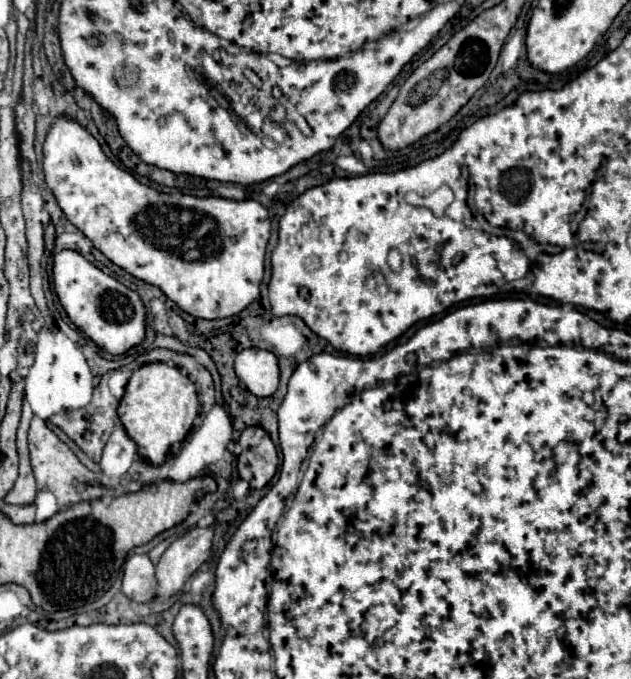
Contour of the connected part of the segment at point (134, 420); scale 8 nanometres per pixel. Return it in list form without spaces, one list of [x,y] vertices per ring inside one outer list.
[[[154,362],[140,366],[126,384],[126,394],[120,400],[118,416],[128,436],[138,444],[138,452],[152,464],[162,464],[168,450],[180,444],[190,432],[194,418],[198,416],[200,402],[196,384],[178,368],[166,362]]]

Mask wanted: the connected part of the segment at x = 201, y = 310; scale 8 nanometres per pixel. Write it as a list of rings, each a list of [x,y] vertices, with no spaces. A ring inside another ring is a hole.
[[[58,116],[48,134],[46,134],[46,140],[44,140],[44,178],[46,178],[46,184],[48,188],[52,190],[58,206],[62,208],[62,212],[66,214],[66,218],[76,226],[80,228],[94,244],[96,250],[100,250],[108,260],[112,260],[116,266],[120,266],[122,270],[126,270],[128,274],[152,284],[152,286],[158,286],[172,302],[176,302],[184,312],[196,316],[196,318],[208,318],[208,320],[214,320],[214,318],[228,318],[228,316],[236,316],[238,312],[242,312],[250,302],[254,302],[260,294],[260,282],[264,278],[264,258],[266,258],[266,244],[268,244],[268,238],[270,238],[270,226],[268,224],[268,210],[256,202],[256,200],[226,200],[226,198],[218,198],[218,196],[206,196],[206,198],[196,198],[196,196],[190,196],[190,194],[162,194],[150,186],[144,186],[140,184],[130,172],[126,170],[120,170],[112,160],[108,160],[108,156],[102,152],[102,146],[100,142],[86,130],[78,124],[78,120],[74,118],[68,118],[68,116]]]

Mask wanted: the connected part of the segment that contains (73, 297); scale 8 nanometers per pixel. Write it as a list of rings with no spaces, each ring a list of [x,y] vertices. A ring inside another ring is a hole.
[[[62,250],[54,256],[52,268],[54,290],[60,304],[64,306],[68,318],[82,330],[86,336],[108,354],[124,354],[132,346],[144,340],[144,304],[136,292],[120,284],[116,278],[104,274],[94,264],[90,264],[76,250]],[[104,318],[104,324],[102,324]]]

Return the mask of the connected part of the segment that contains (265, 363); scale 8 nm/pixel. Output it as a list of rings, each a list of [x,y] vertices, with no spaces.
[[[260,348],[242,350],[236,356],[236,376],[254,396],[272,396],[278,388],[278,358]]]

